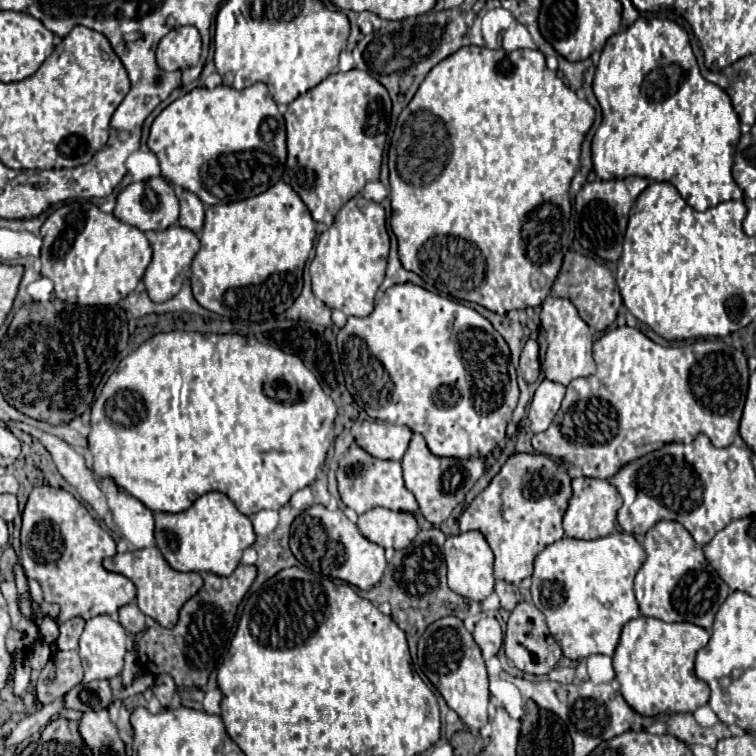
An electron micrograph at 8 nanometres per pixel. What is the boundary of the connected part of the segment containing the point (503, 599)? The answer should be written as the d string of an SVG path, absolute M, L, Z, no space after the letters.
M496 580L494 592L496 592L498 598L500 598L500 606L502 606L504 610L508 610L508 612L512 612L512 610L516 608L516 604L520 602L520 592L518 592L518 586L514 586L514 584Z

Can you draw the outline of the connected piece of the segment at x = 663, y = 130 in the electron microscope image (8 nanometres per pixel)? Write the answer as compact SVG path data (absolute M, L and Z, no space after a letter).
M638 18L630 28L608 38L594 76L594 94L602 106L602 122L592 138L592 162L600 180L640 176L670 182L694 210L708 210L728 200L743 198L732 176L734 148L740 140L740 120L728 94L704 80L688 34L670 19Z

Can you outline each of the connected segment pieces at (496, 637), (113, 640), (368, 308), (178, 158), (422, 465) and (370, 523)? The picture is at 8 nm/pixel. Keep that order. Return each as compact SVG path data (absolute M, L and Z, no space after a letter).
M482 616L482 620L476 624L472 632L476 644L482 650L482 658L488 660L498 654L502 646L502 628L494 616Z
M96 616L86 622L78 654L84 664L84 682L110 680L122 672L126 654L126 632L110 616Z
M354 196L336 214L334 224L318 236L316 256L310 264L312 292L328 308L338 308L346 316L368 316L374 310L374 296L384 282L390 238L382 204Z
M264 84L244 90L228 86L194 88L166 106L150 128L148 148L158 156L162 176L196 194L204 204L238 202L258 196L284 174L286 128Z
M414 434L410 440L410 446L402 458L402 470L404 470L404 484L406 488L416 496L422 516L432 524L442 524L450 512L464 502L466 492L478 482L478 478L484 474L484 462L486 460L452 460L452 458L436 458L428 450L424 438L420 434Z
M372 508L358 516L358 530L370 542L382 548L404 550L418 534L418 524L412 514Z

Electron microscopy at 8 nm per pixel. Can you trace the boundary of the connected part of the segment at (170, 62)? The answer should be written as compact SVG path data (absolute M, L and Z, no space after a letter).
M194 26L172 28L158 44L156 60L162 70L184 70L196 66L200 58L200 34Z

